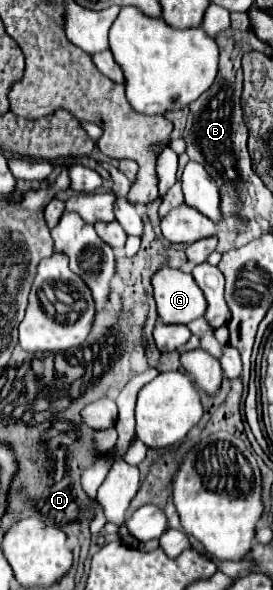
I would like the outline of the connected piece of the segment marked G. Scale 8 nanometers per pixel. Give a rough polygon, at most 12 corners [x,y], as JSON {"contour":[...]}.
{"contour":[[165,266],[151,286],[163,324],[207,310],[191,274]]}

